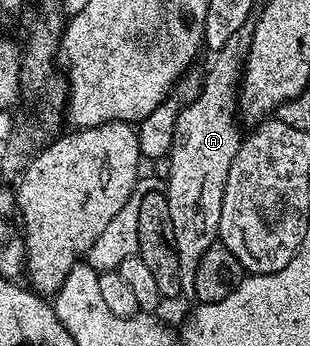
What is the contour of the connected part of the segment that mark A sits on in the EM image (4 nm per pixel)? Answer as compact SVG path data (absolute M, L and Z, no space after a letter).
M245 25L229 36L214 58L209 70L204 73L202 90L197 100L179 114L174 128L173 144L167 155L169 170L167 172L167 187L169 216L172 217L174 247L177 248L178 278L180 291L185 294L194 293L196 286L197 265L207 248L218 239L221 220L221 204L224 203L225 180L228 179L229 168L240 150L243 132L237 128L239 120L238 87L242 81L243 68L246 65L249 44L252 42L251 26Z

